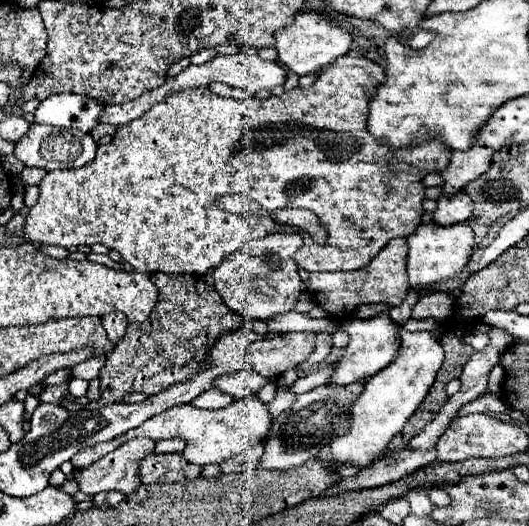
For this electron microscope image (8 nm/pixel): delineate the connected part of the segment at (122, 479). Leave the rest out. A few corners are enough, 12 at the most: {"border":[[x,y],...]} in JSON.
{"border":[[131,439],[85,469],[75,469],[79,491],[135,493],[139,465],[155,449]]}

